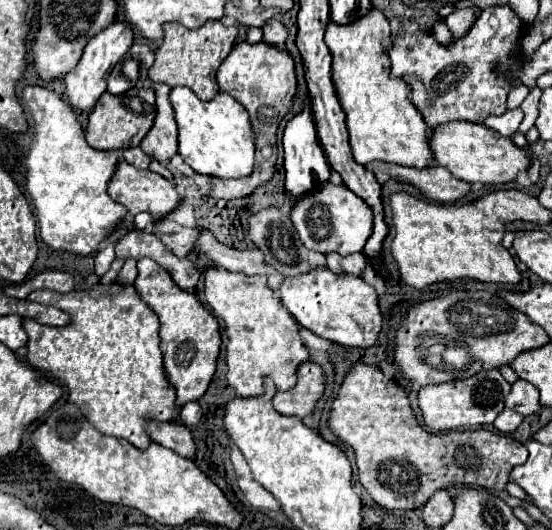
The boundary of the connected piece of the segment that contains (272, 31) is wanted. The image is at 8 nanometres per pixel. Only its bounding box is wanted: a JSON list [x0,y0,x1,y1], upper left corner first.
[263,20,287,46]

